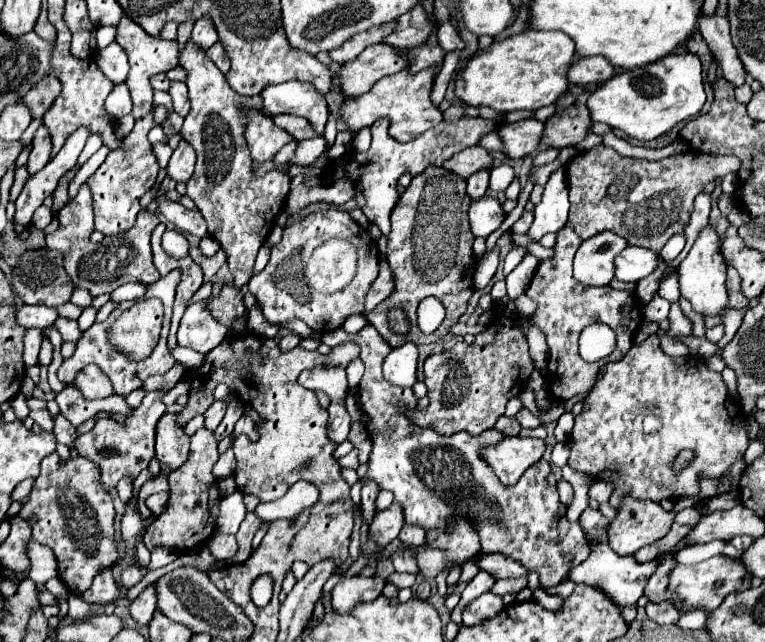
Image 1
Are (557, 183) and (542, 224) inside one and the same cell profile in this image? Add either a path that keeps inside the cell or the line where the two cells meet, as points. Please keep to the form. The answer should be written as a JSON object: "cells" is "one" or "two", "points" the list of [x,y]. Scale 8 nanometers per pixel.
{"cells":"one","points":[[544,224]]}

